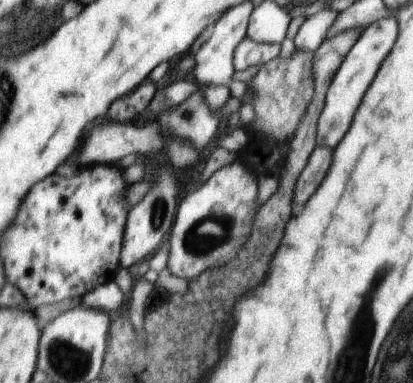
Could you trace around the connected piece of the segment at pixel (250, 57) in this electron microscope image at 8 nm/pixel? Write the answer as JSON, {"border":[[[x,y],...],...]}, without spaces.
{"border":[[[245,38],[241,39],[233,49],[233,70],[245,70],[249,66],[265,64],[279,54],[280,44],[261,44]]]}

